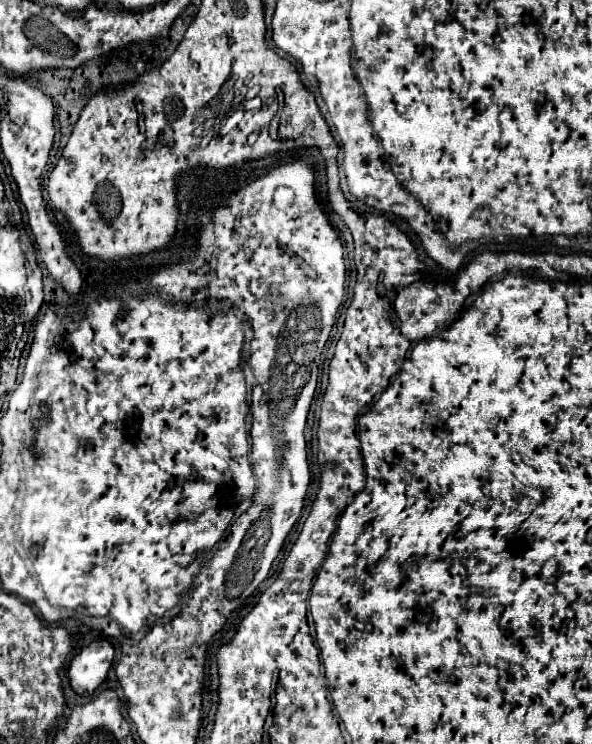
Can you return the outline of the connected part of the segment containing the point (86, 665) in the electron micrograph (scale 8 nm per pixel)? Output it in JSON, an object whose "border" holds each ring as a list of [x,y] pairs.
{"border":[[[95,640],[85,646],[79,654],[73,656],[67,676],[71,688],[85,698],[91,698],[93,692],[105,682],[107,672],[113,666],[115,648],[109,640]]]}

